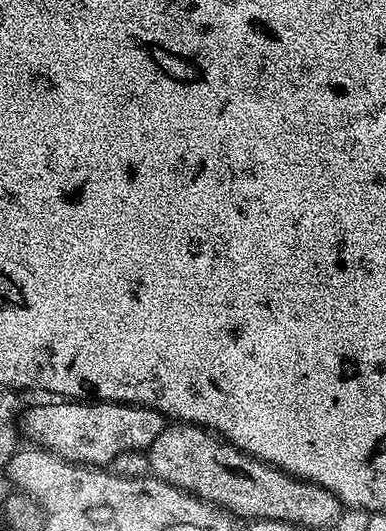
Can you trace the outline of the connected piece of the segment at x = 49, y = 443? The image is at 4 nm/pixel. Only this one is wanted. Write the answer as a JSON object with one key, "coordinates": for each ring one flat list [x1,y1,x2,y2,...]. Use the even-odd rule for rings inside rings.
{"coordinates":[[54,399,51,405,34,405,20,417,20,429,31,437,31,442,66,461,91,467,106,467,124,452,143,452,149,450,151,443,164,431,167,418,160,411,149,409,147,405,122,405,119,401,100,401,90,399]]}

